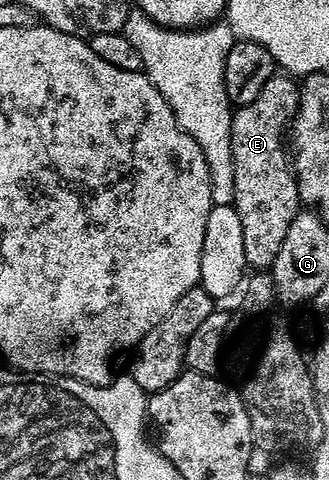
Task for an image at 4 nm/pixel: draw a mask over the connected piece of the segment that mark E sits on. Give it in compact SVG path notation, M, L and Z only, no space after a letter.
M273 74L253 102L239 105L232 115L231 152L234 154L234 207L242 218L246 238L248 268L268 270L286 242L290 222L301 211L302 201L296 174L287 149L282 146L282 132L295 116L300 104L299 83L288 74Z

